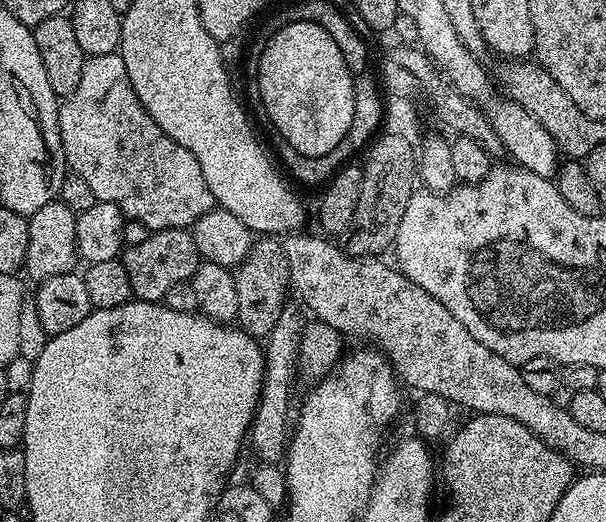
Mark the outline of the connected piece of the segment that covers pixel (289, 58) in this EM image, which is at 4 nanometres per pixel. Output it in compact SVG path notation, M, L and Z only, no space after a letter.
M295 19L271 35L259 55L259 99L276 127L278 138L291 146L292 152L312 159L337 149L353 125L355 81L337 49L321 25Z

